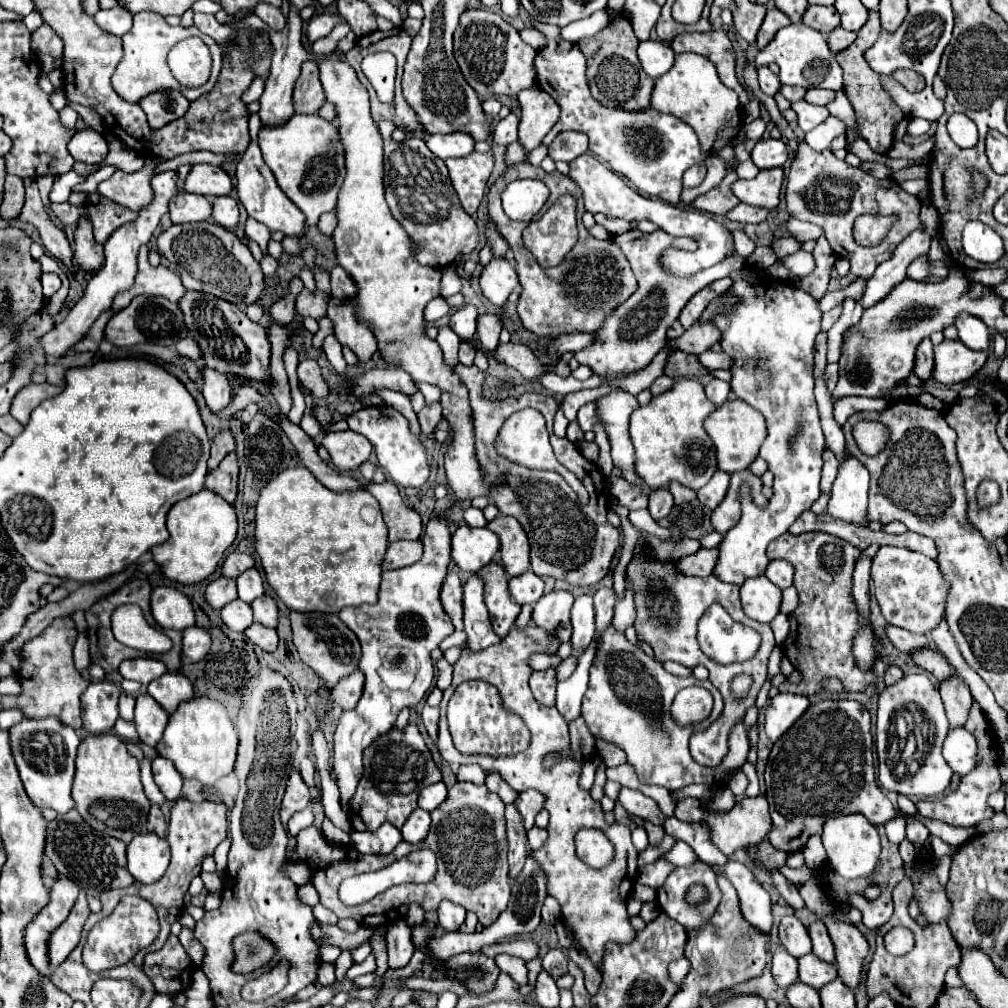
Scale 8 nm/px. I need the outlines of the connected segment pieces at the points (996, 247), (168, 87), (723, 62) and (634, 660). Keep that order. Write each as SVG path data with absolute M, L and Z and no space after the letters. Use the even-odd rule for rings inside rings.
M968 221L962 233L962 245L966 255L982 263L996 263L1004 255L1000 235L982 221Z
M142 11L142 13L136 13L134 15L134 25L132 29L122 37L124 41L124 57L120 61L120 65L116 67L114 75L112 75L112 87L114 91L130 101L130 103L138 103L140 99L144 99L146 95L150 93L156 93L156 91L180 91L188 101L194 101L198 99L200 95L208 93L218 75L220 75L220 69L222 69L222 53L218 51L218 45L214 45L214 39L210 39L208 35L204 35L202 31L198 31L196 27L190 27L190 29L184 29L184 27L170 27L162 15L158 13L150 13L150 11ZM186 37L200 37L208 47L210 47L210 53L214 55L214 61L212 61L212 71L210 71L210 79L206 85L198 87L198 89L188 89L188 87L182 87L172 75L170 75L170 69L166 65L166 55L168 51L182 39Z
M720 29L720 31L710 31L710 33L686 33L686 35L678 35L678 39L674 39L672 43L674 53L698 53L706 59L710 59L716 69L718 75L722 79L722 83L734 91L738 91L742 105L748 105L748 95L746 89L738 83L736 77L736 57L734 57L734 49L732 43L728 39L728 35Z
M612 625L598 637L598 641L596 641L596 657L592 661L592 667L590 667L590 683L588 683L588 691L584 695L584 701L582 701L582 717L584 717L586 725L588 725L588 729L592 731L592 735L604 737L606 741L618 745L628 755L628 763L634 767L640 783L660 785L660 787L666 787L668 791L670 789L680 789L680 787L690 785L690 783L702 783L702 785L708 785L708 787L716 787L722 781L722 785L724 785L726 771L738 769L748 759L750 743L748 743L748 735L746 735L746 727L744 727L742 719L736 721L736 725L734 725L734 729L730 733L730 751L728 751L722 765L718 765L718 767L702 767L692 759L692 755L688 751L690 735L694 731L700 731L702 727L708 727L722 713L722 709L724 709L724 699L722 699L720 691L710 681L702 683L696 677L676 677L676 675L664 671L664 667L662 667L662 663L658 659L648 657L638 645L630 643L626 639L626 635L622 631L616 631ZM688 685L698 685L698 687L708 689L714 695L714 709L712 709L712 713L710 713L710 717L706 721L682 727L672 719L670 705L672 705L676 693L682 687L688 687Z

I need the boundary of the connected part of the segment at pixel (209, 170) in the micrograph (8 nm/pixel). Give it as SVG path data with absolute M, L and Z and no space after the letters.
M192 165L190 173L186 175L184 189L188 193L200 193L208 197L230 195L232 179L230 175L216 165Z

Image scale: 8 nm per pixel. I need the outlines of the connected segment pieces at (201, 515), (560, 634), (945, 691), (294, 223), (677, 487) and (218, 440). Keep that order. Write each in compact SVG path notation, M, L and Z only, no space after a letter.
M202 489L188 499L182 499L174 503L174 507L168 511L168 531L170 537L162 545L156 545L152 549L154 561L160 565L160 571L172 579L180 581L184 585L200 583L208 575L216 571L216 565L224 557L224 551L234 543L238 533L238 521L234 507L216 495L210 489Z
M554 589L548 595L542 595L542 599L534 605L532 619L538 627L544 627L548 633L554 633L554 637L560 639L560 643L570 641L572 628L570 625L570 609L574 603L574 597L568 591Z
M952 675L940 683L940 695L946 707L950 727L962 727L966 723L966 715L972 705L968 685L958 675Z
M254 113L250 117L250 147L246 149L246 153L240 157L238 165L236 165L236 191L238 191L238 199L240 203L246 207L248 215L260 223L264 223L270 231L282 231L284 235L290 237L304 237L306 231L306 215L284 195L284 191L278 187L272 171L268 169L268 165L264 163L262 155L260 155L260 147L258 147L258 131L260 131L260 119Z
M670 483L670 493L674 495L674 501L676 501L678 505L690 503L692 499L696 499L696 491L692 491L692 489L688 489L688 487L682 487L680 483Z
M222 429L210 441L212 441L212 457L208 459L208 469L214 469L226 457L226 453L236 449L236 435L230 429Z

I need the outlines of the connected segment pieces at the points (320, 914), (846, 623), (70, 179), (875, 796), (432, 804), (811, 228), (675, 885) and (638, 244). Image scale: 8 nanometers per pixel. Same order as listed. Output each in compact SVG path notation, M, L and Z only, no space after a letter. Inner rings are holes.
M322 905L314 907L314 915L316 915L318 923L322 923L322 925L336 925L336 921L338 921L338 917L332 911L328 911L326 907L322 907Z
M786 533L768 545L766 555L770 559L786 559L794 565L794 587L800 597L798 609L790 615L790 635L786 637L782 651L802 673L802 683L782 685L780 691L788 693L818 693L820 681L826 677L838 677L848 691L864 691L876 683L876 673L862 671L852 655L854 637L860 627L860 613L852 601L852 571L860 551L824 533L802 533L798 537ZM796 637L796 639L794 639Z
M68 171L64 175L58 175L56 181L54 181L54 187L50 191L50 203L62 203L62 201L68 201L68 195L72 195L72 189L74 185L82 183L84 179L80 175L74 175L74 171Z
M858 701L812 703L794 727L774 743L764 777L766 799L774 823L770 843L784 853L802 851L812 835L820 835L828 819L822 815L862 813L872 825L888 823L894 817L906 819L906 813L898 811L876 783L870 713ZM794 761L808 763L802 767L802 763Z
M438 781L438 783L422 789L422 795L420 795L420 799L418 799L418 807L426 809L426 811L430 813L430 811L434 811L444 799L446 799L446 785L444 785L442 781Z
M790 217L790 219L786 221L786 227L788 227L788 231L792 233L792 237L798 239L798 241L818 239L820 235L824 235L824 231L822 231L818 225L806 223L806 221L800 221L800 219L794 219L794 217Z
M698 861L698 863L690 865L690 867L678 867L674 873L670 873L670 877L666 879L666 883L656 891L656 901L658 901L660 909L662 909L666 915L670 915L672 919L676 919L686 931L692 931L694 927L700 927L702 923L706 923L706 919L710 919L710 915L714 915L714 911L716 911L716 907L718 907L718 903L720 903L720 897L722 897L722 893L720 893L718 885L716 885L716 875L714 875L714 871L710 871L710 867L708 867L706 863L702 863L702 861ZM694 883L704 885L704 889L706 889L706 893L708 893L706 901L702 901L702 903L698 903L698 905L690 905L690 903L686 901L686 893L688 893L688 889L690 889Z
M632 229L632 231L626 231L624 235L614 237L614 239L618 239L620 249L628 257L632 271L638 279L638 291L606 319L602 329L596 331L598 343L594 343L594 347L588 347L586 351L580 351L574 355L578 359L578 363L590 365L594 369L594 373L604 373L608 377L606 383L618 379L616 375L628 375L632 371L638 371L640 367L646 367L646 363L650 363L654 359L654 355L666 345L666 331L678 319L684 305L712 281L727 277L730 275L730 271L742 269L745 266L745 259L734 254L714 267L702 269L700 273L696 273L692 277L676 277L660 267L660 255L668 247L694 251L696 249L694 239L672 237L660 229L654 233L642 233L642 231Z

